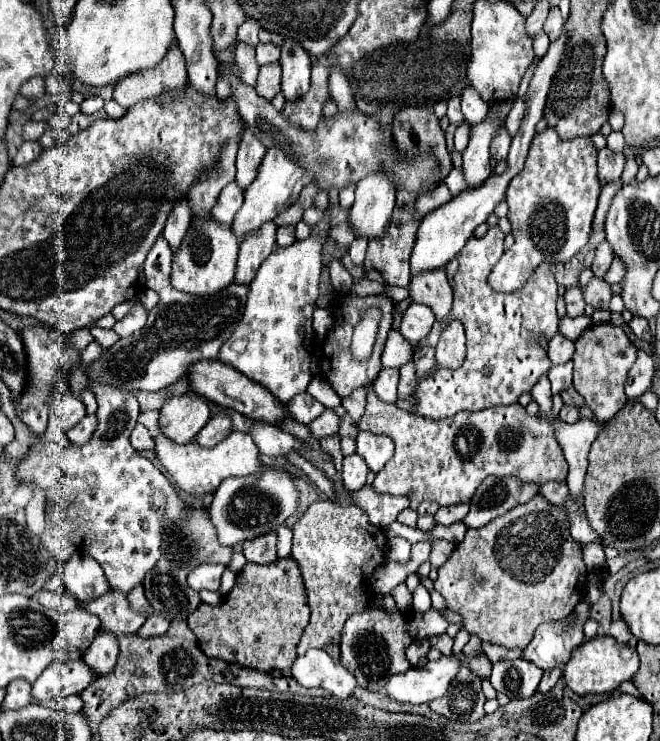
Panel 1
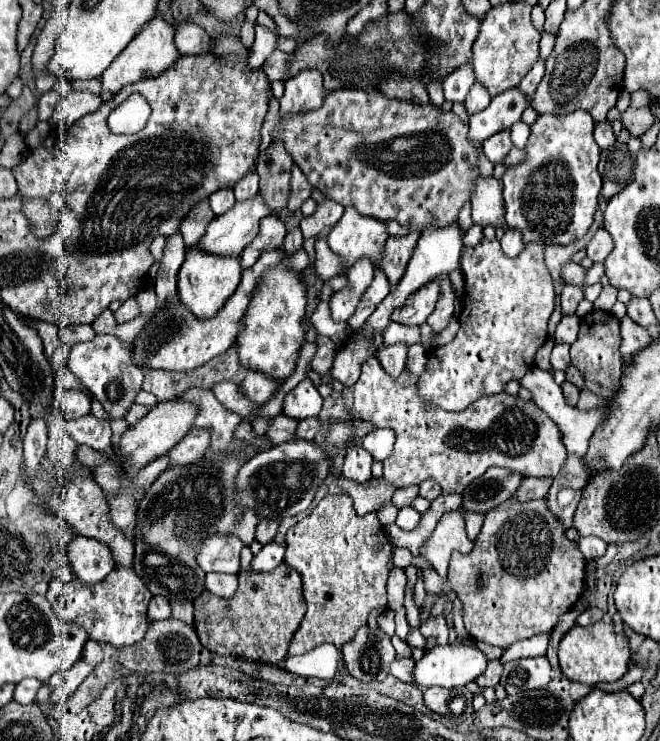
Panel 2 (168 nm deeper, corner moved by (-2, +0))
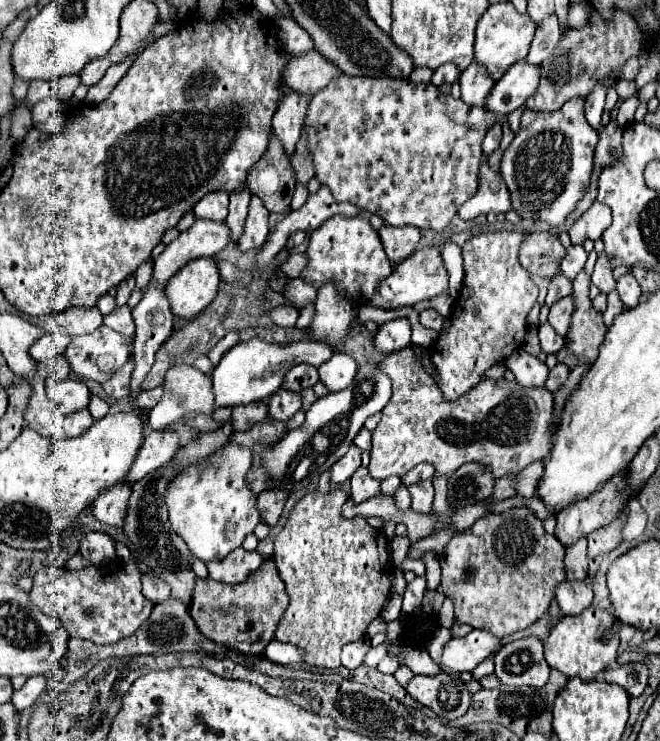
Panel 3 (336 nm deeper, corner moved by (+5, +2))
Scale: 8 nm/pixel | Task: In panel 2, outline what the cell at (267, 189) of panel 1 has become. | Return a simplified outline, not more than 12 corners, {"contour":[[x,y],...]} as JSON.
{"contour":[[262,193],[208,225],[196,247],[238,257],[276,211]]}

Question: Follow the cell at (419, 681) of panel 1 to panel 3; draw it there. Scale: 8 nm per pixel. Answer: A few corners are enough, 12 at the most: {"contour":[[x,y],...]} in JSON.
{"contour":[[483,629],[453,637],[441,663],[453,673],[473,671],[499,651],[501,639]]}

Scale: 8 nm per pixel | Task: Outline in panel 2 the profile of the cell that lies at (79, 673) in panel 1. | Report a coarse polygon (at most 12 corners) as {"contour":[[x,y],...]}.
{"contour":[[24,679],[16,685],[14,701],[30,705],[44,683]]}

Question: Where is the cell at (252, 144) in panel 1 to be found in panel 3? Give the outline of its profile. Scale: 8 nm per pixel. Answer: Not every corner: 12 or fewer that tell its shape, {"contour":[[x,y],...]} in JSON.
{"contour":[[249,189],[231,193],[227,227],[235,243],[243,235]]}

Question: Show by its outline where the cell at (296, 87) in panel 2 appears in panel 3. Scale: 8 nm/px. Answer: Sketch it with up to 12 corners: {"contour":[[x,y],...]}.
{"contour":[[287,91],[273,115],[273,133],[295,153],[311,97]]}

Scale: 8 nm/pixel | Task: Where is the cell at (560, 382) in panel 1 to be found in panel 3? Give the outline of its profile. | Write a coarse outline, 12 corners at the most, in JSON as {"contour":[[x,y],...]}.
{"contour":[[539,323],[539,341],[545,353],[557,353],[565,339],[549,323]]}

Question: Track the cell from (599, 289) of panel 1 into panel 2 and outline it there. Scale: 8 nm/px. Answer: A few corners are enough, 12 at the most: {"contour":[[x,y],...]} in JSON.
{"contour":[[580,265],[564,267],[562,279],[570,285],[586,287],[586,273]]}

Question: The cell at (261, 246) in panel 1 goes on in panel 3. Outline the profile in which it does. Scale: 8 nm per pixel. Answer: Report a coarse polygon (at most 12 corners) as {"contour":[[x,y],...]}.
{"contour":[[253,195],[241,251],[257,249],[269,235],[267,207]]}

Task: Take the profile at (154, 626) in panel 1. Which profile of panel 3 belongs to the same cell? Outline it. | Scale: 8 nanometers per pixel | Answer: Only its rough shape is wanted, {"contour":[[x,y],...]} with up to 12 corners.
{"contour":[[141,575],[143,595],[165,601],[171,587],[157,575]]}

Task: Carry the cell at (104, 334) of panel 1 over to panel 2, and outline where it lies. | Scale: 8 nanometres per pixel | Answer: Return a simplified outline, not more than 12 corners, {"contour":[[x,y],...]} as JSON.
{"contour":[[70,325],[60,331],[68,347],[96,337],[92,325]]}

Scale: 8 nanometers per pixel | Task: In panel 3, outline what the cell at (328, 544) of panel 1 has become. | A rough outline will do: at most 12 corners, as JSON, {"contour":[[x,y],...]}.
{"contour":[[305,495],[275,537],[275,639],[339,667],[391,593],[387,539]]}

